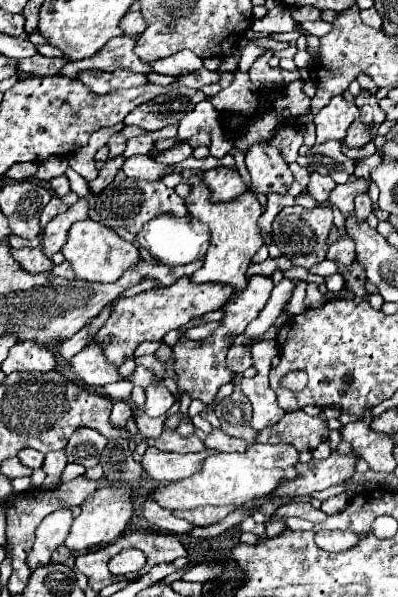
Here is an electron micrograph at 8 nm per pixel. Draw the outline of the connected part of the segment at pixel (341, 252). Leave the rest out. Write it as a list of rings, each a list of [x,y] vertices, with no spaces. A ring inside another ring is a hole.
[[[316,201],[316,206],[330,207],[337,220],[333,220],[339,229],[339,239],[335,245],[328,248],[326,259],[341,262],[343,265],[350,265],[355,260],[355,243],[346,234],[345,220],[342,213],[332,204],[320,204]]]

